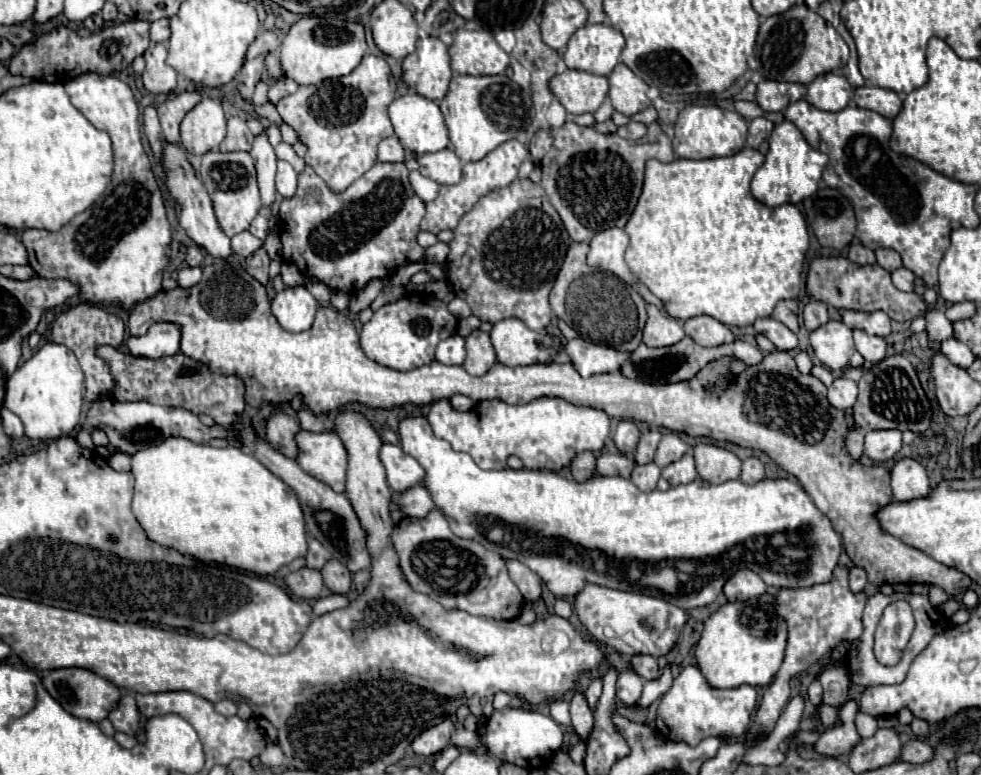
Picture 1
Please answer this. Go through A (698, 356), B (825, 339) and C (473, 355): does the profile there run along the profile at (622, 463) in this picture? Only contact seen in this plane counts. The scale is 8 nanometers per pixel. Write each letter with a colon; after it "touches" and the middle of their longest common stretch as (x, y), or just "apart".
A: apart
B: apart
C: apart

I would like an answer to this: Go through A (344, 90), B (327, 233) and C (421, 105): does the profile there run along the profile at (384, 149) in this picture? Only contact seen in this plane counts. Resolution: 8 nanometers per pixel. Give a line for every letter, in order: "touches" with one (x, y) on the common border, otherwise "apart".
A: touches (378, 143)
B: touches (390, 162)
C: touches (400, 143)

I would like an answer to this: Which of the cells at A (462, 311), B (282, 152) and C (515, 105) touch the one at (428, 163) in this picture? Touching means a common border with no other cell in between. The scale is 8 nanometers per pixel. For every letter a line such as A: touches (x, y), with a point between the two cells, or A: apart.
A: apart
B: apart
C: touches (456, 153)

